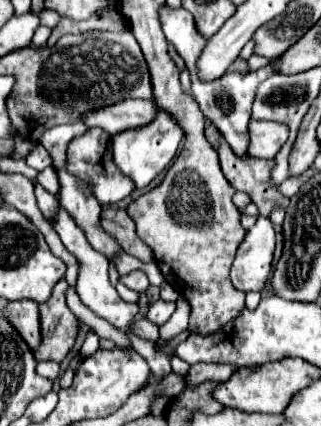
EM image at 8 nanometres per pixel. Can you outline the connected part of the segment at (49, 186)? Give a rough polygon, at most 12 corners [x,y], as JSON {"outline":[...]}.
{"outline":[[49,166],[45,172],[37,174],[37,182],[57,194],[55,168]]}

